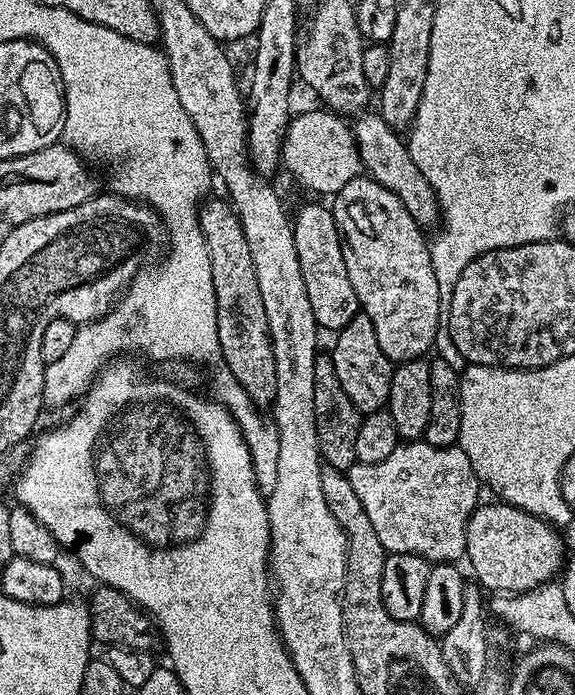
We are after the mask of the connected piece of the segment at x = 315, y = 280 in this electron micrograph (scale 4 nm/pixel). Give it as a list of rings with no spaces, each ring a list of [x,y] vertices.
[[[327,203],[302,205],[300,213],[295,213],[292,229],[298,262],[302,266],[302,279],[306,282],[306,294],[314,309],[316,326],[329,334],[341,332],[350,326],[356,316],[361,315],[361,310],[358,294],[354,294],[354,285],[350,282],[350,274],[346,274],[340,231],[334,222],[331,207]]]

